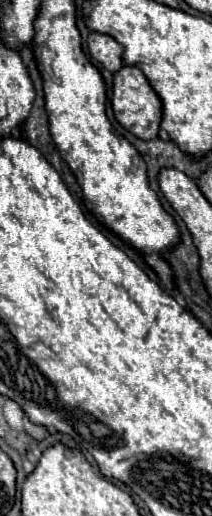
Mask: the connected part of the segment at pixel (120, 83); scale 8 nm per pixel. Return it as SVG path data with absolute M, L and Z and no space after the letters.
M123 66L119 72L115 72L111 106L113 106L113 114L115 114L117 122L125 130L129 130L131 134L135 134L141 140L153 140L153 138L157 138L159 124L161 124L161 100L153 92L153 88L149 86L145 74L139 68L135 68L135 66Z

